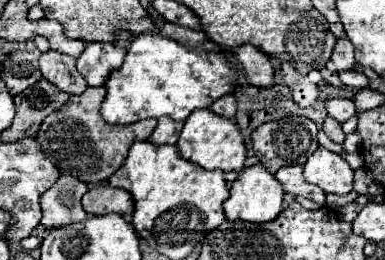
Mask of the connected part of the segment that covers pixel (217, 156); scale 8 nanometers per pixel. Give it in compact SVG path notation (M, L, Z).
M211 109L193 111L187 117L187 123L185 123L185 127L179 135L179 141L177 141L177 149L185 159L191 159L193 163L197 163L205 169L219 169L219 171L241 173L245 167L245 157L247 157L243 133L241 133L239 125L235 123L235 119L227 119L223 115L217 115Z

